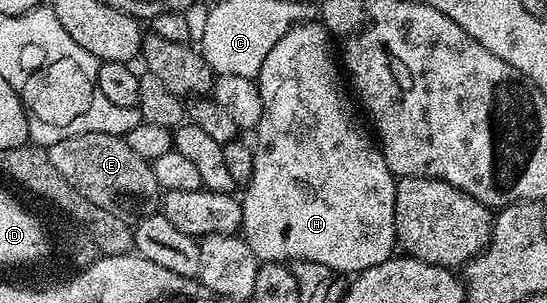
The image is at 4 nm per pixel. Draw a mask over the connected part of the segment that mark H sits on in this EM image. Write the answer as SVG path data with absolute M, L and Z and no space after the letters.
M306 21L293 25L290 31L286 31L286 35L282 35L282 39L278 39L278 43L274 43L270 55L266 55L266 59L260 68L258 84L262 95L262 103L264 104L264 114L254 130L254 136L256 136L252 154L254 171L252 172L252 178L246 183L245 189L248 190L245 191L244 197L242 196L242 223L240 229L244 241L250 247L250 251L254 251L257 262L282 261L291 263L293 261L309 261L310 263L322 263L322 267L330 267L334 272L341 275L355 275L364 269L378 267L378 263L388 260L397 248L394 199L396 198L398 178L390 171L384 154L374 144L373 138L371 136L368 138L364 134L364 129L360 126L355 111L352 110L353 98L350 96L349 90L346 88L345 78L342 76L342 69L338 64L337 54L334 52L333 38L323 24L316 22L315 25L312 21Z

